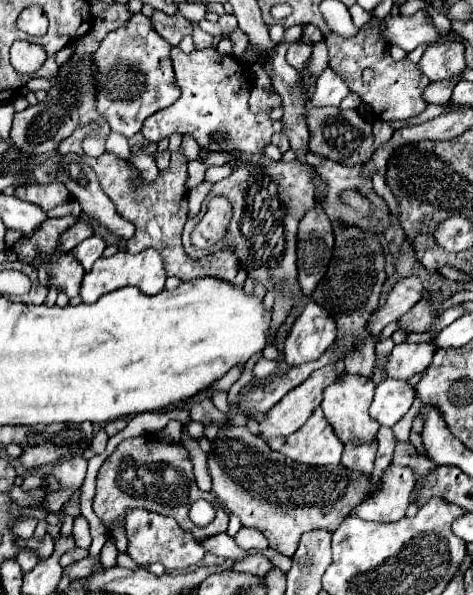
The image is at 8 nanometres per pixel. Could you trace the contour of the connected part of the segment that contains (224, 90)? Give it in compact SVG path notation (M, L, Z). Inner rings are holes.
M174 47L172 49L172 63L174 63L176 81L182 89L182 97L172 107L158 111L158 113L150 115L144 121L144 127L142 127L144 137L152 143L158 143L160 139L170 137L174 133L192 135L196 139L196 143L200 145L200 149L222 151L222 153L232 155L232 159L228 161L228 165L232 167L232 173L224 181L214 183L208 194L210 198L214 195L226 195L234 205L230 231L226 235L228 249L232 249L238 255L240 267L248 273L248 277L252 277L256 281L262 281L262 285L272 285L274 293L292 295L294 305L298 305L300 299L302 299L302 289L298 285L296 241L298 241L298 223L302 221L306 211L314 207L314 185L312 185L310 167L300 163L300 161L290 161L290 163L272 161L262 153L264 147L270 143L270 137L272 137L274 129L278 127L278 131L280 131L282 123L280 121L274 123L268 117L270 111L258 113L258 115L250 113L248 97L250 97L250 91L252 91L252 83L250 83L248 67L242 61L238 61L232 55L224 57L216 49L184 53L178 47Z

